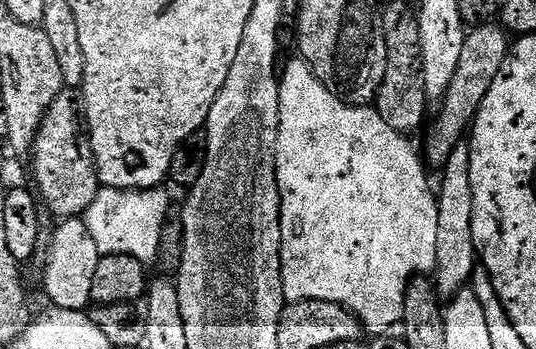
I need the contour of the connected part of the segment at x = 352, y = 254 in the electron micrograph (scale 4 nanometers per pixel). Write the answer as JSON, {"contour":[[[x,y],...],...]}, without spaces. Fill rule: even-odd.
{"contour":[[[294,58],[287,64],[287,69],[282,69],[281,79],[279,81],[279,137],[277,138],[277,146],[275,147],[275,173],[277,174],[277,186],[279,187],[279,197],[281,198],[281,206],[279,207],[279,221],[281,222],[281,278],[283,279],[283,299],[287,302],[294,302],[297,300],[320,300],[321,302],[333,302],[340,304],[343,308],[348,308],[354,316],[358,316],[360,324],[370,326],[370,324],[395,324],[398,325],[403,318],[403,311],[405,310],[405,294],[407,287],[411,281],[416,278],[426,277],[428,274],[434,273],[435,263],[437,262],[437,192],[427,181],[428,169],[425,167],[424,157],[410,144],[408,137],[404,133],[393,130],[385,118],[381,118],[379,109],[374,106],[364,106],[362,108],[355,108],[351,104],[341,102],[332,92],[323,85],[318,78],[313,74],[313,70],[304,62],[302,58]]]}

